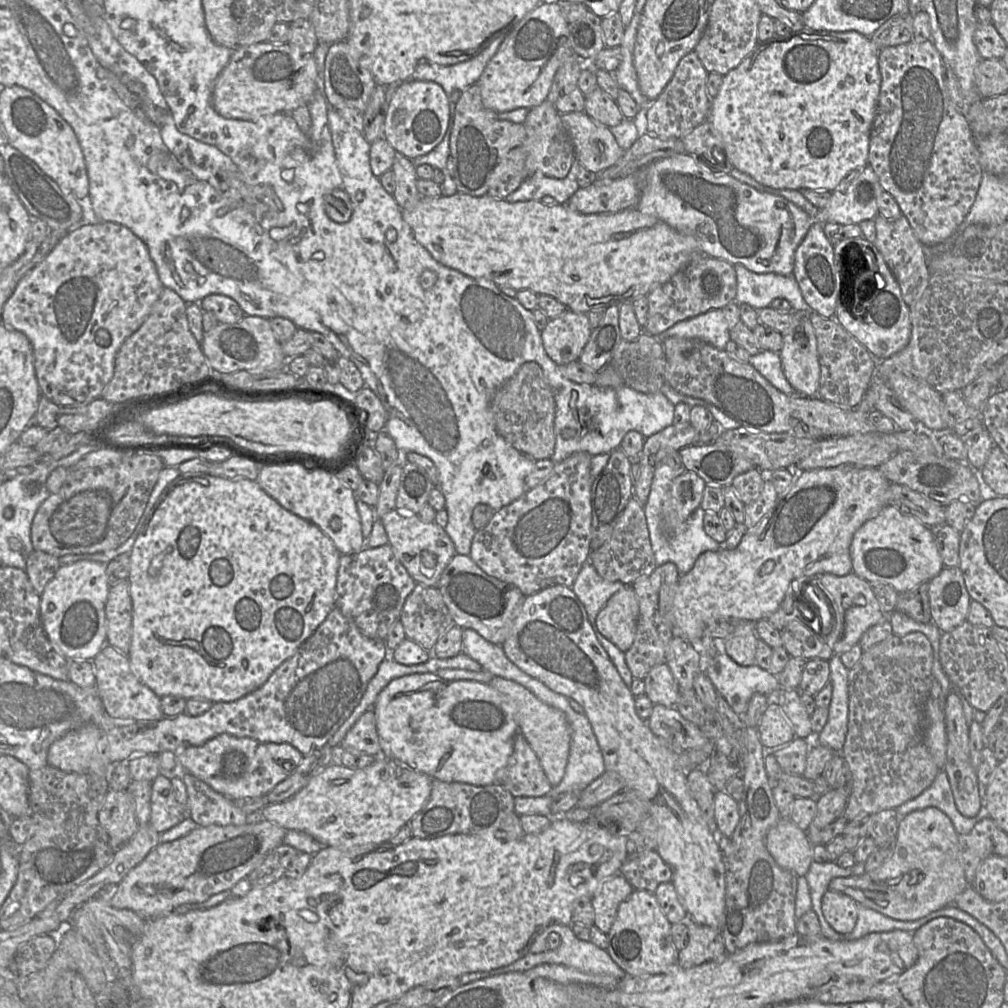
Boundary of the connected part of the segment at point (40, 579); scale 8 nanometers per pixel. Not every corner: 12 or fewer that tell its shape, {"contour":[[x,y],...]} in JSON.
{"contour":[[34,550],[26,573],[41,595],[61,564],[59,558]]}

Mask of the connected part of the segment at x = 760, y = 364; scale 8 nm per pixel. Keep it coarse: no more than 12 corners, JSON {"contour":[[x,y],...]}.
{"contour":[[760,351],[749,359],[775,388],[802,396],[787,381],[779,353]]}

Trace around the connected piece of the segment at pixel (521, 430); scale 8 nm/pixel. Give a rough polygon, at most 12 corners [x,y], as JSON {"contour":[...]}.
{"contour":[[538,363],[496,389],[496,431],[535,461],[552,456],[555,399]]}

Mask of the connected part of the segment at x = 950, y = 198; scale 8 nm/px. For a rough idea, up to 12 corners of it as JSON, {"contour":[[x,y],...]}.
{"contour":[[931,40],[878,52],[868,166],[918,241],[982,175]]}

